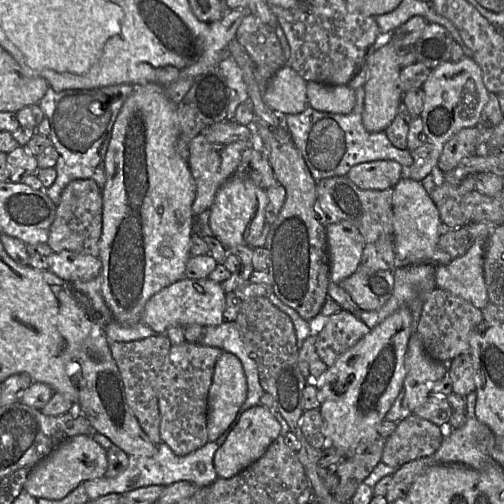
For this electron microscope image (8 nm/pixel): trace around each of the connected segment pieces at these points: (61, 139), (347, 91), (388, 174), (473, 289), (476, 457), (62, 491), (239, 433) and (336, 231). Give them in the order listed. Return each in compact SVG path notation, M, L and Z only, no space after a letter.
M117 84L107 87L93 89L68 89L62 92L55 92L49 86L47 92L39 101L44 116L50 124L49 138L52 146L58 152L58 160L55 165L56 179L53 184L44 189L50 199L57 205L60 202L64 188L76 179L92 179L103 189L106 182L105 157L108 150L109 141L112 135L113 125L126 99L132 94L134 86L131 84Z
M309 81L307 86L308 106L334 114L349 114L356 102L356 93L348 85L328 85Z
M376 160L355 165L346 177L361 189L385 190L396 185L402 172L403 166L394 160Z
M479 236L463 255L452 259L448 264L435 266L436 288L451 292L479 310L482 310L489 302L483 271L487 240L488 236Z
M476 393L466 396L465 424L458 429L442 429L442 442L431 457L438 464L459 463L475 470L499 466L488 454L493 432L475 415Z
M79 434L60 443L30 471L24 489L34 497L62 500L80 484L105 476L108 459L105 449L90 434Z
M260 404L246 410L215 453L214 466L218 477L232 478L257 461L280 435L280 429L279 421L267 407Z
M348 221L330 224L325 229L329 278L339 285L359 268L365 243L359 230Z

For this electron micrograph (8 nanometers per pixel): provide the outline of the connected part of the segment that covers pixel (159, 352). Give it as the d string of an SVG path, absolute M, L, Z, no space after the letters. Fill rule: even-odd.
M157 334L129 342L110 341L112 356L118 366L124 384L127 402L141 428L155 444L162 442L160 436L157 377L171 346L171 342L165 334Z

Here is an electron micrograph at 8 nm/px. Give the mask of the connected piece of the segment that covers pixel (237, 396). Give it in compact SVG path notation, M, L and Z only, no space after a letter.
M224 351L218 358L208 393L208 441L216 441L229 427L247 398L247 380L239 358Z

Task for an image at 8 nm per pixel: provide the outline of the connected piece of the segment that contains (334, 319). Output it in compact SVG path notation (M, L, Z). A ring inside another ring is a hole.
M340 310L326 318L318 334L316 353L328 368L348 349L370 332L369 327L357 316Z

